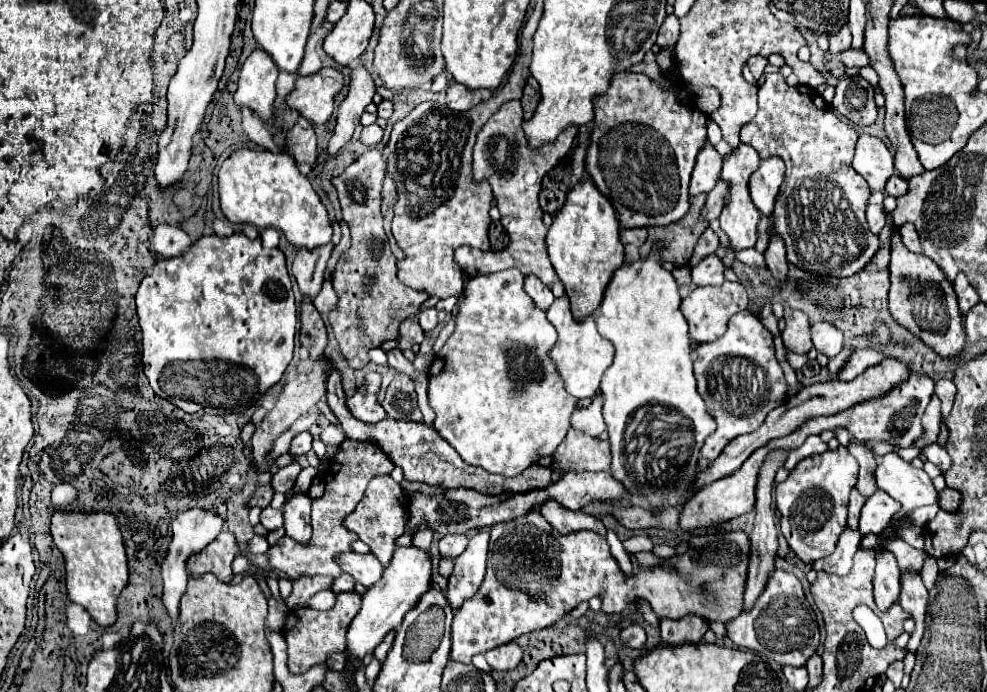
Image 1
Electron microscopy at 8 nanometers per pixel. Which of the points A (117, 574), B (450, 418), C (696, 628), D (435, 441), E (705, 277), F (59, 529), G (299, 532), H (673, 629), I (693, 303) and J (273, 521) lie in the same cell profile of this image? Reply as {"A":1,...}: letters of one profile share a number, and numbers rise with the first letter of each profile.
{"A":1,"B":2,"C":3,"D":4,"E":5,"F":1,"G":6,"H":3,"I":7,"J":8}

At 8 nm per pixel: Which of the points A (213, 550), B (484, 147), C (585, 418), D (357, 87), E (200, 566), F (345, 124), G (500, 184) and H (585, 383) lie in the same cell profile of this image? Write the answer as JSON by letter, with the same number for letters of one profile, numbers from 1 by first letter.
{"A":1,"B":2,"C":3,"D":4,"E":1,"F":4,"G":2,"H":5}

